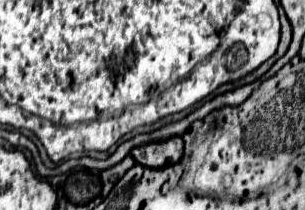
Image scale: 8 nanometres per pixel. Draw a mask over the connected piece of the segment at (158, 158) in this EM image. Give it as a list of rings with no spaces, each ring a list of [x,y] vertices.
[[[174,136],[174,138],[166,140],[166,142],[138,146],[138,148],[132,150],[132,156],[134,156],[134,160],[140,166],[150,166],[150,168],[158,170],[162,166],[176,164],[182,158],[182,150],[184,150],[182,138],[180,136]]]

